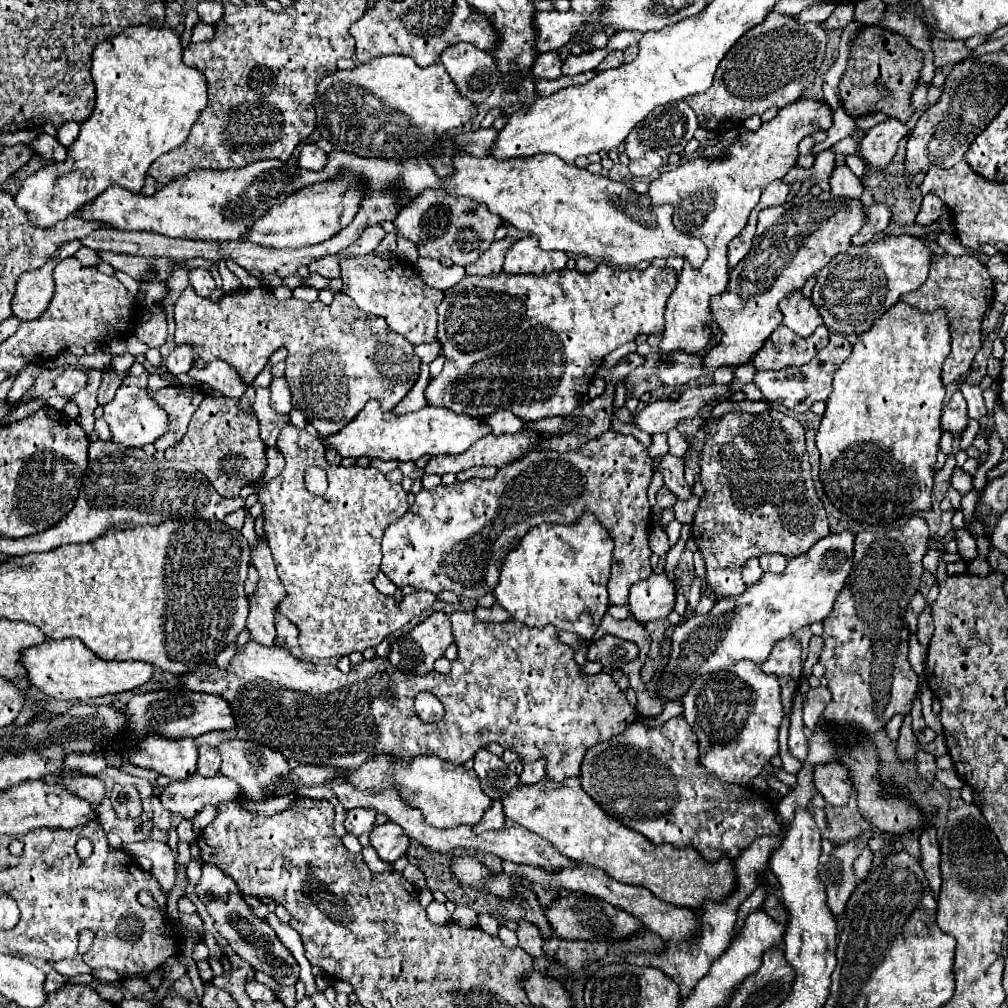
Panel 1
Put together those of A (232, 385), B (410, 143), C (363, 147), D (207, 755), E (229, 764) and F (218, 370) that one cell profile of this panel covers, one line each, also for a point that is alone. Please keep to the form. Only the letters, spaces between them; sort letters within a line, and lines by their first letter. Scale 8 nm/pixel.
A F
B C
D
E

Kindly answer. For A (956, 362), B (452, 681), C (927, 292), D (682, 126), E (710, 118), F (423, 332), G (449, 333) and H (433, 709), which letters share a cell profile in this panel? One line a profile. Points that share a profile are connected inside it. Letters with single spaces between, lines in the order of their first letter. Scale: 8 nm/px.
A C
B
D
E
F
G
H

